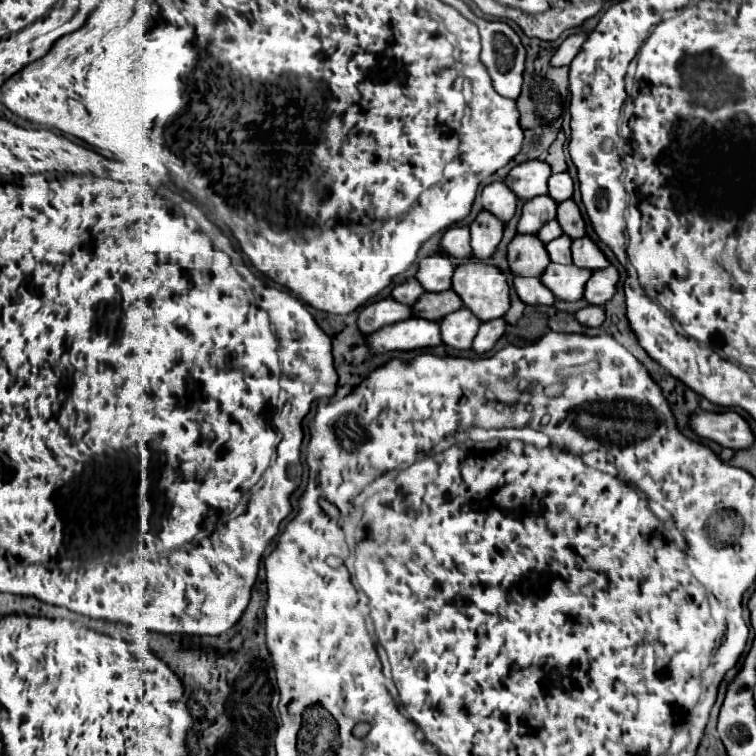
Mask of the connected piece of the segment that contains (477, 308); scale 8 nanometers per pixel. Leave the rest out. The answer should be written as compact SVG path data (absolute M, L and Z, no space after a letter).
M469 262L455 268L453 290L481 322L503 318L509 310L509 286L505 276L489 264Z

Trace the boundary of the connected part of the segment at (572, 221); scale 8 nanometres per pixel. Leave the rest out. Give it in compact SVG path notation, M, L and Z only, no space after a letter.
M565 200L557 206L557 218L555 218L563 230L563 234L567 234L569 238L581 238L585 236L585 222L583 216L577 208L577 204L573 200Z

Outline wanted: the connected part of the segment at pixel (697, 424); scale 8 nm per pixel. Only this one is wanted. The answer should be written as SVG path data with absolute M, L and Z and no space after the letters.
M693 412L689 428L699 438L707 438L733 450L741 450L753 442L749 424L735 412Z

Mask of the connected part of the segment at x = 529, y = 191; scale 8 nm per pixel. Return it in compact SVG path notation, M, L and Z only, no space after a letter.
M529 160L515 166L509 174L515 176L515 182L509 182L513 194L521 200L529 200L545 194L545 182L551 174L551 168L541 160Z

